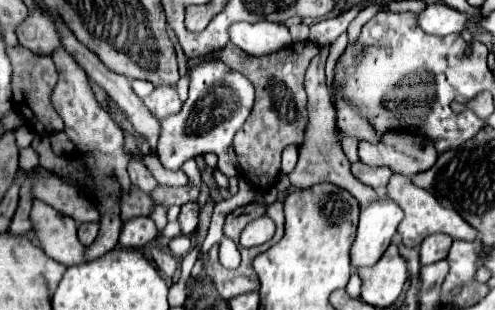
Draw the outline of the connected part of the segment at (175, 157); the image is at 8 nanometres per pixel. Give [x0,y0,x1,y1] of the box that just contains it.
[156,56,254,178]

